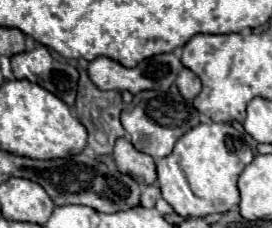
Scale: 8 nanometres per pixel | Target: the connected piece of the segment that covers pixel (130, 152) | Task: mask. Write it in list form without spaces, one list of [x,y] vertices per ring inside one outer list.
[[[124,137],[116,139],[112,155],[114,155],[114,161],[116,161],[120,173],[130,175],[144,185],[156,183],[154,159],[150,155],[138,151],[138,149],[134,149],[134,145],[128,139],[124,139]]]

